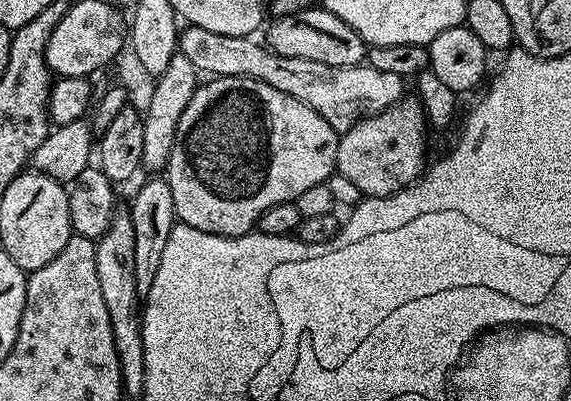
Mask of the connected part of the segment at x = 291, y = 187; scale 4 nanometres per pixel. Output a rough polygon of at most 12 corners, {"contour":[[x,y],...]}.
{"contour":[[256,77],[197,84],[166,166],[223,237],[336,172],[318,111]]}

